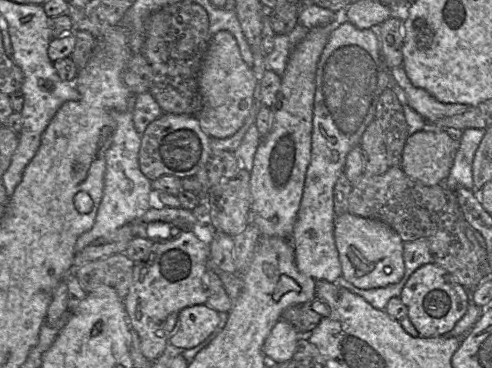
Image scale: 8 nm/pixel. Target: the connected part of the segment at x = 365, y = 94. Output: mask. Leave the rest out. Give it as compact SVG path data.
M341 18L336 28L331 32L328 42L320 56L316 72L316 90L313 108L313 129L311 138L311 160L306 171L304 191L293 228L291 242L295 249L295 259L298 270L314 280L325 280L335 283L361 296L378 310L384 310L388 301L400 297L410 276L420 267L433 263L427 238L404 243L405 274L400 282L383 288L360 289L348 282L342 276L342 267L334 238L334 187L344 172L346 156L357 145L360 145L363 133L369 124L375 120L376 107L382 92L393 84L390 70L383 61L380 51L380 41L375 30L358 29L345 18Z

